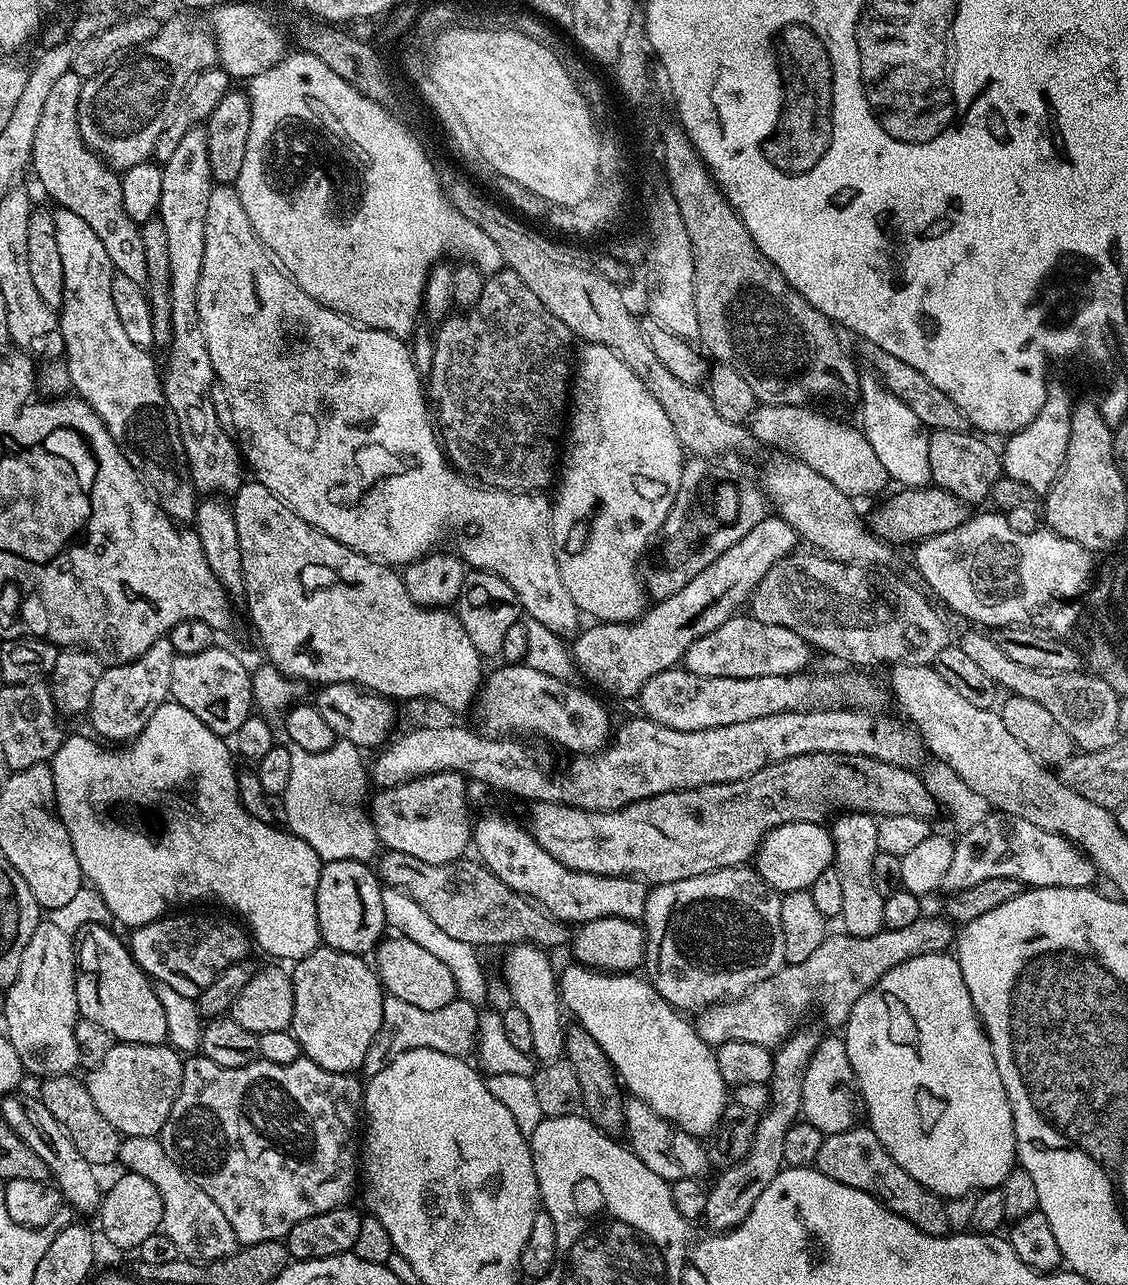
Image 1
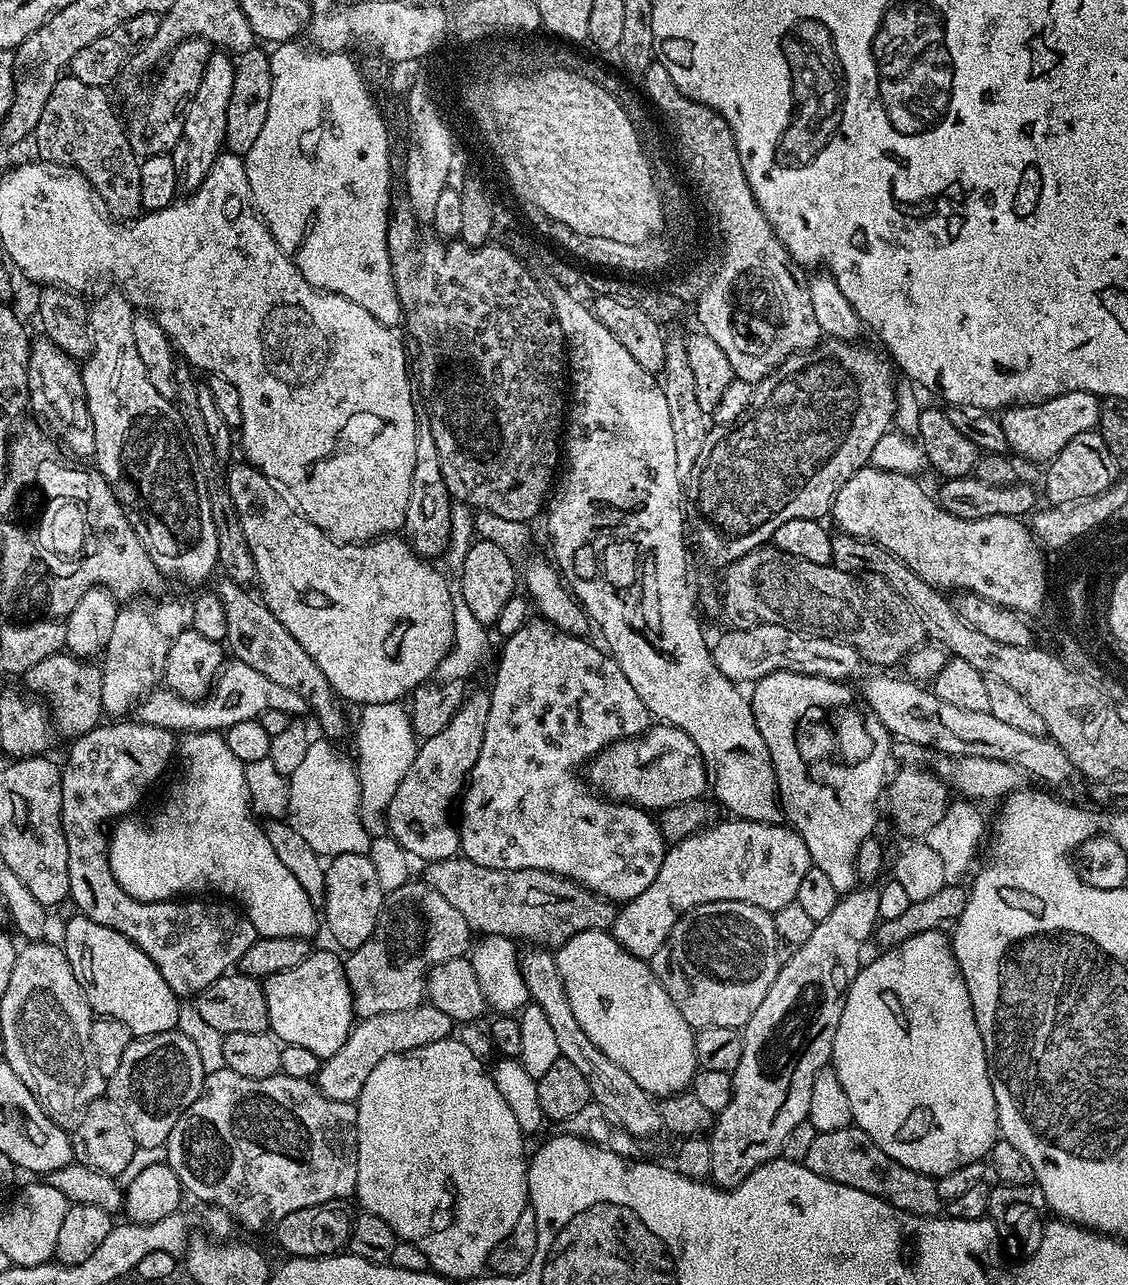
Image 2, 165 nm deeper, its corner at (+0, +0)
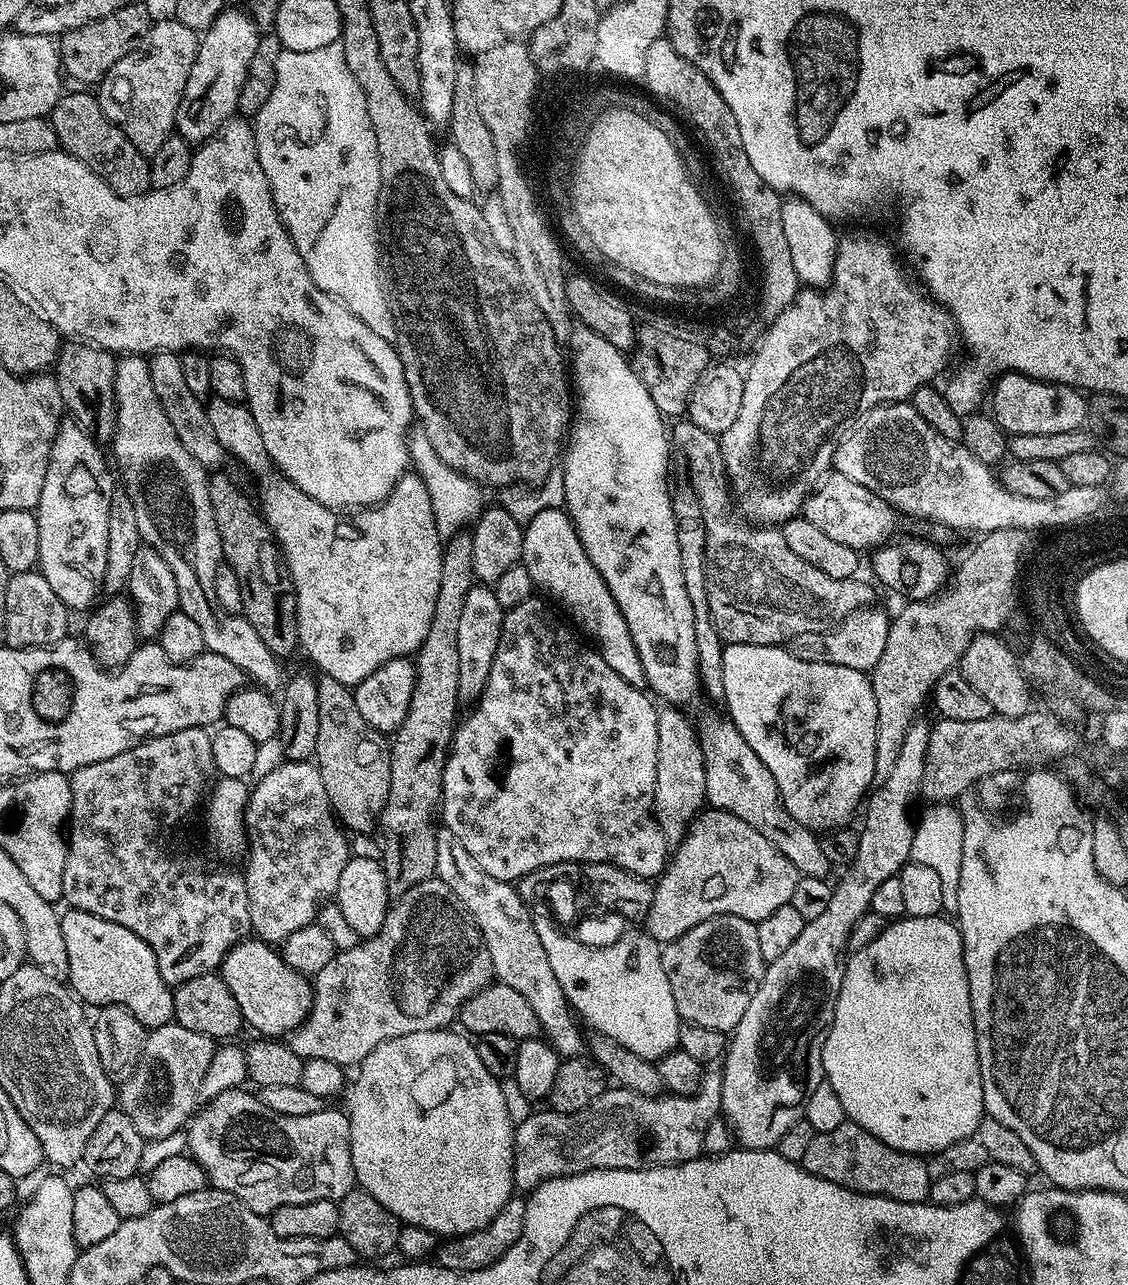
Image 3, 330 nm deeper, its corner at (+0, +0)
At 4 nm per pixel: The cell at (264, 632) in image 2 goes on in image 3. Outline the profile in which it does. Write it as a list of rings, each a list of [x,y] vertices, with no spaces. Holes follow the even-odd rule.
[[[325,675],[319,677],[318,683],[320,685],[320,709],[318,710],[318,746],[314,757],[315,763],[322,774],[322,782],[326,786],[326,794],[337,821],[349,833],[368,832],[371,828],[377,827],[380,811],[384,809],[386,798],[390,794],[392,749],[385,733],[375,732],[366,722],[366,718],[358,714],[356,697],[349,685]]]

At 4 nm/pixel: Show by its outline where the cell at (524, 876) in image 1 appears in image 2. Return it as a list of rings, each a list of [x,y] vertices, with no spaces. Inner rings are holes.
[[[529,618],[518,634],[503,641],[496,681],[490,687],[492,705],[482,750],[472,768],[470,783],[462,793],[464,809],[458,819],[460,846],[463,855],[478,862],[478,866],[546,870],[575,880],[613,902],[627,902],[658,878],[666,851],[661,825],[635,804],[601,798],[582,776],[580,781],[576,771],[609,744],[645,735],[650,727],[650,713],[618,662],[607,651],[599,652],[588,642],[585,637],[563,632],[543,618]]]

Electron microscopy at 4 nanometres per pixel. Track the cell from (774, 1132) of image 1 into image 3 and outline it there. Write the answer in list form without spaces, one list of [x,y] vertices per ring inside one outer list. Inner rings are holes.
[[[917,718],[910,730],[906,730],[902,750],[898,753],[896,765],[890,770],[886,782],[876,784],[866,797],[866,807],[863,809],[864,828],[859,829],[858,858],[854,858],[854,862],[843,869],[841,876],[844,877],[835,881],[826,910],[818,918],[805,923],[798,939],[779,958],[774,958],[772,964],[765,967],[762,982],[754,998],[750,998],[746,1014],[742,1014],[742,1022],[731,1029],[732,1036],[730,1032],[726,1053],[722,1058],[724,1068],[722,1067],[720,1077],[720,1110],[740,1148],[775,1149],[782,1134],[786,1134],[786,1130],[790,1130],[794,1122],[804,1119],[804,1107],[806,1102],[810,1102],[810,1094],[814,1094],[814,1090],[825,1083],[822,1050],[826,1046],[828,1031],[834,1022],[838,994],[842,990],[846,953],[849,951],[848,936],[858,920],[871,909],[874,890],[878,890],[878,886],[882,886],[886,878],[897,875],[912,859],[912,839],[916,833],[914,816],[912,820],[912,796],[920,796],[931,734],[932,724],[924,721],[924,718]]]

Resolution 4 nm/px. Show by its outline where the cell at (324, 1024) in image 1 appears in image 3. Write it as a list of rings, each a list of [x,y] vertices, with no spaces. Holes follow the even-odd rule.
[[[245,938],[234,945],[218,969],[219,976],[230,986],[234,1002],[244,1016],[245,1025],[257,1028],[257,1033],[268,1038],[280,1038],[283,1032],[291,1034],[304,1023],[312,1009],[314,984],[302,972],[295,972],[284,964],[279,951],[259,938]]]

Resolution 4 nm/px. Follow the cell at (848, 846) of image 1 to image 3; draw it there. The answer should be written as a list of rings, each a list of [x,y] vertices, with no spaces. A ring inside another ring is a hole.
[[[744,643],[724,644],[720,686],[722,697],[728,703],[727,719],[746,738],[750,750],[762,758],[762,766],[774,774],[780,801],[802,826],[823,834],[851,825],[856,807],[858,812],[876,778],[874,742],[878,706],[874,706],[871,679],[845,666],[803,661],[784,646]]]

